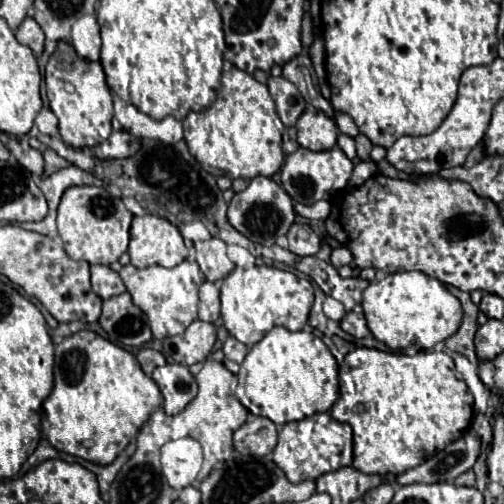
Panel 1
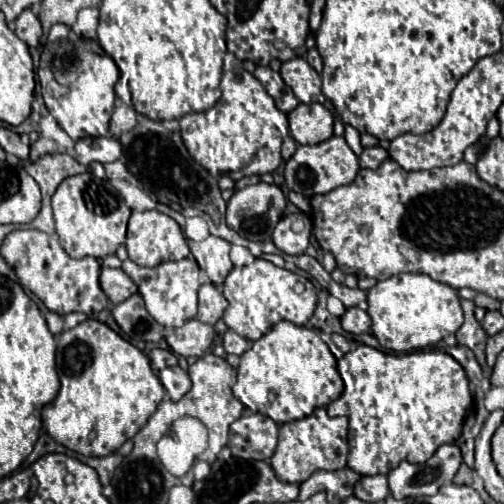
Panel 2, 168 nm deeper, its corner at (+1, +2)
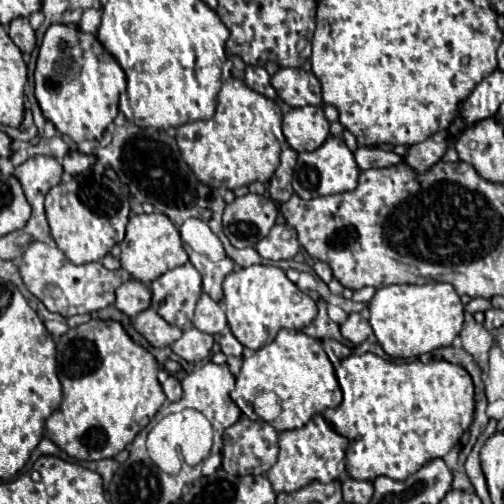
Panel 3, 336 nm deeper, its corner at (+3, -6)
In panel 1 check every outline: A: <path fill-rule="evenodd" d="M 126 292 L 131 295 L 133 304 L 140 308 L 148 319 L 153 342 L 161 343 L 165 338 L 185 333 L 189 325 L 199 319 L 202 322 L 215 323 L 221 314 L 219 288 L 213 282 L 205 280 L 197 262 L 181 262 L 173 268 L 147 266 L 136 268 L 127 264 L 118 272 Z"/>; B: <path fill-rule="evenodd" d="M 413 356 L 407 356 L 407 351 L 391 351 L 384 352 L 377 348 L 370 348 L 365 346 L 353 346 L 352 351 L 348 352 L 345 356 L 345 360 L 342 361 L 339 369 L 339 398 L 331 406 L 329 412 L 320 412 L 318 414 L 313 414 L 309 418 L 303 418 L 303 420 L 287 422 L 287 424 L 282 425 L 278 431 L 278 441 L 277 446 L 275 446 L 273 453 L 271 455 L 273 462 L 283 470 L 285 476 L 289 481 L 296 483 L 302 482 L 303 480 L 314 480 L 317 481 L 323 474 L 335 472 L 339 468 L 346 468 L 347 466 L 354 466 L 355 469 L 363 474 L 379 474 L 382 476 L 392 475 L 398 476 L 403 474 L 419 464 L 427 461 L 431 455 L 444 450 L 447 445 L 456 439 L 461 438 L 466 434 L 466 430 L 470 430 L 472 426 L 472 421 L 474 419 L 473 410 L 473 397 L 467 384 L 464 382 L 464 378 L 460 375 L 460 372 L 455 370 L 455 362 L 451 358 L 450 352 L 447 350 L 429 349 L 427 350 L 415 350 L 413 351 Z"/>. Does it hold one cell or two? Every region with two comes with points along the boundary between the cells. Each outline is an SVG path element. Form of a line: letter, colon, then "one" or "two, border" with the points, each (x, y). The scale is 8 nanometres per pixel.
A: two, border (208, 282), (205, 281), (198, 288), (198, 318)
B: two, border (329, 411), (332, 417), (338, 421), (345, 422), (352, 429), (352, 464)

